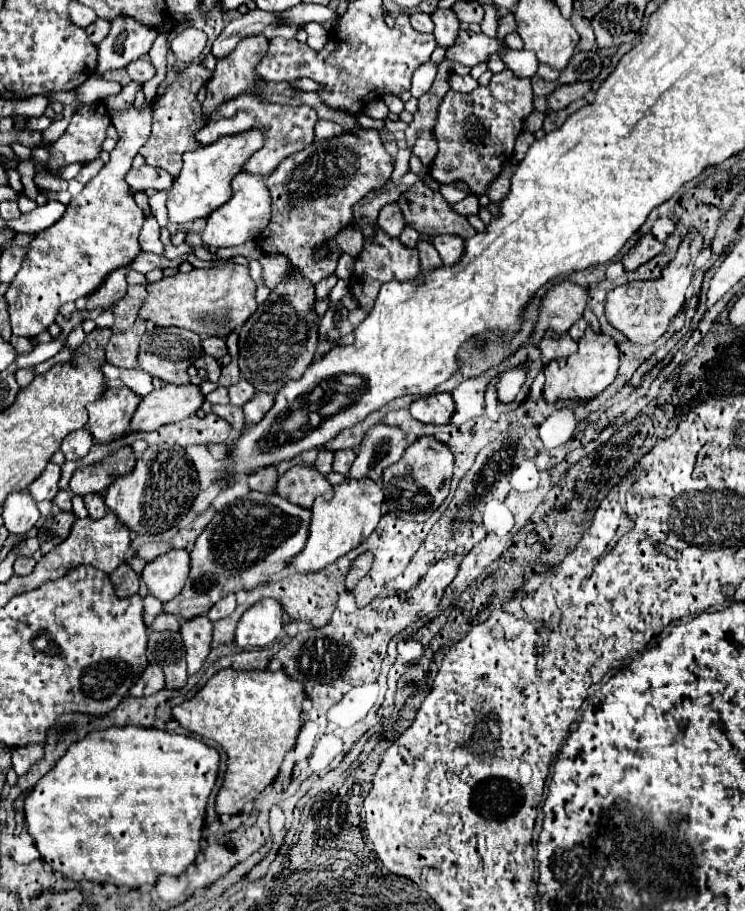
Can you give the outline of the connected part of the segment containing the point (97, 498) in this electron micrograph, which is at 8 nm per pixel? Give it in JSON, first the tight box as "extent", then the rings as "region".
{"extent":[83,493,107,519],"region":[[[89,493],[83,497],[83,501],[85,501],[85,507],[87,507],[91,519],[101,519],[107,513],[107,507],[105,507],[101,493]]]}

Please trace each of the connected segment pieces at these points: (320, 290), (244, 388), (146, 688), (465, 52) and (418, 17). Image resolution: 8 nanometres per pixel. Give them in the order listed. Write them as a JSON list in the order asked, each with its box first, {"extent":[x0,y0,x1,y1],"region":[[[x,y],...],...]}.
[{"extent":[315,275,337,299],"region":[[[331,275],[331,277],[323,279],[323,281],[319,281],[319,283],[315,285],[315,295],[317,295],[317,299],[327,297],[327,295],[329,295],[329,291],[333,289],[333,285],[335,285],[335,283],[337,283],[337,275]]]},{"extent":[229,379,255,407],"region":[[[239,379],[235,385],[229,387],[229,399],[233,405],[239,405],[239,407],[245,405],[253,397],[253,393],[255,393],[255,387],[245,379]]]},{"extent":[131,663,165,697],"region":[[[147,663],[139,681],[131,687],[131,695],[133,697],[147,697],[147,695],[153,695],[153,693],[161,691],[163,687],[165,687],[163,669],[155,663]]]},{"extent":[447,31,503,67],"region":[[[459,31],[455,43],[447,49],[449,61],[459,61],[461,65],[473,67],[481,61],[487,61],[487,53],[499,53],[499,47],[503,43],[497,39],[489,39],[483,33],[473,31]]]},{"extent":[411,13,433,33],"region":[[[413,13],[411,15],[411,25],[417,29],[417,31],[423,31],[423,33],[431,33],[433,31],[433,21],[427,13]]]}]

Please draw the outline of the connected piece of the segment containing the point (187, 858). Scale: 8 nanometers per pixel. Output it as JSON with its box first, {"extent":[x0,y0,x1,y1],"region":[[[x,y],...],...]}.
{"extent":[25,727,219,887],"region":[[[109,727],[101,731],[87,733],[81,741],[75,741],[67,753],[53,765],[53,769],[43,775],[33,791],[25,799],[25,825],[29,835],[35,841],[37,851],[41,853],[43,861],[47,861],[53,871],[59,871],[61,875],[73,879],[73,881],[93,881],[93,883],[115,883],[115,885],[127,885],[127,887],[141,887],[141,885],[155,885],[157,875],[167,873],[179,877],[183,871],[187,871],[189,865],[195,863],[197,853],[201,849],[201,829],[205,821],[205,805],[207,797],[217,781],[219,771],[219,753],[205,745],[203,741],[197,741],[189,735],[175,735],[167,733],[155,727]]]}

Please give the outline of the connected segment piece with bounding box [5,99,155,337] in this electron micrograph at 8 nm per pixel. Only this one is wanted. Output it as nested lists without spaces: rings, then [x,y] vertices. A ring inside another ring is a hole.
[[[155,99],[145,101],[143,109],[111,111],[111,123],[119,133],[111,161],[85,185],[85,195],[73,197],[63,217],[31,241],[27,261],[23,261],[11,287],[5,291],[13,335],[37,337],[55,321],[63,303],[91,295],[111,271],[129,265],[141,253],[137,239],[145,215],[133,201],[123,177],[131,169],[133,157],[149,139],[153,101]],[[91,193],[97,193],[97,201],[93,203]],[[99,201],[101,207],[93,207],[99,205]]]

